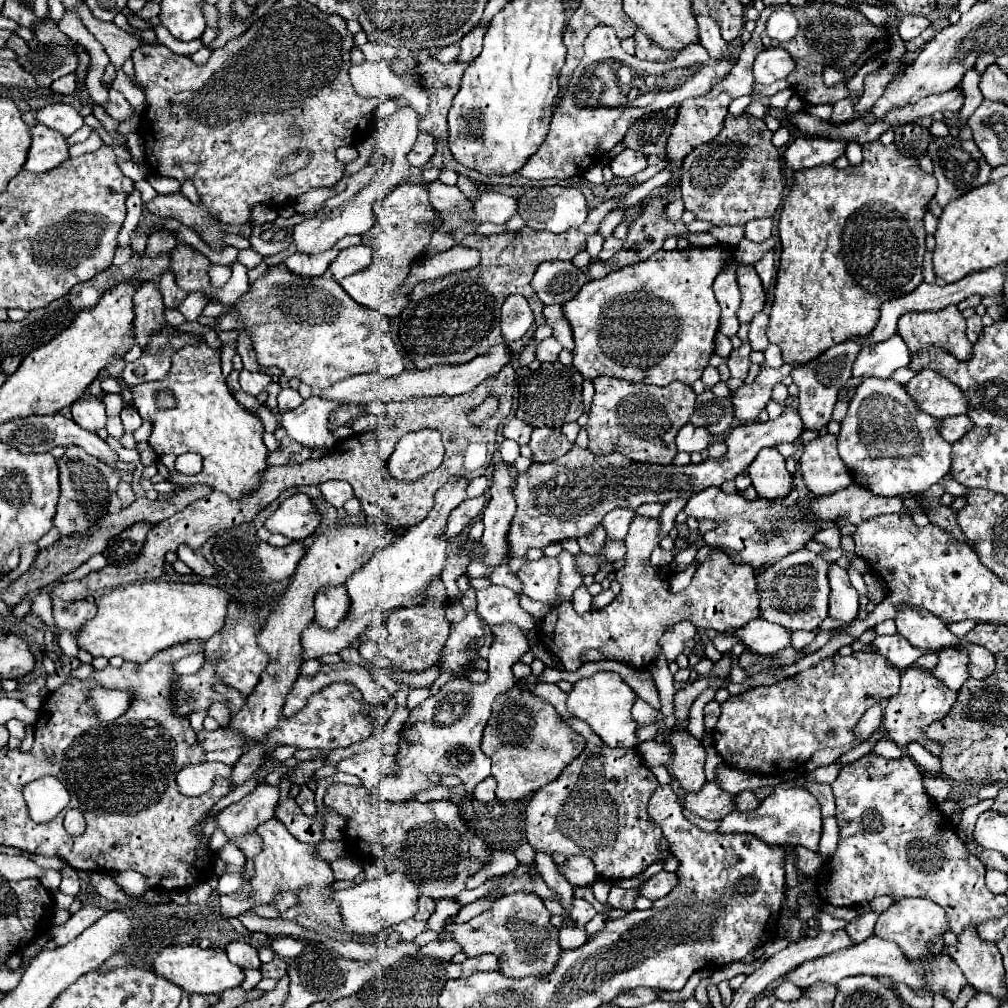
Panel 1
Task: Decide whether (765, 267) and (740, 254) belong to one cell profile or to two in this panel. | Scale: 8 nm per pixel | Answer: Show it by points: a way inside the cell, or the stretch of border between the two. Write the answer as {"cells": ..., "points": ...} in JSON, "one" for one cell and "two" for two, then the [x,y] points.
{"cells":"two","points":[[753,264],[756,263],[766,252],[769,252],[772,248],[774,248]]}

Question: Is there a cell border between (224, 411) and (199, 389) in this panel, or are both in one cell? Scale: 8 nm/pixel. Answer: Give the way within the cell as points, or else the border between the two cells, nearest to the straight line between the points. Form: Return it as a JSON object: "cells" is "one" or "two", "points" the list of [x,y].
{"cells":"one","points":[[214,385]]}

